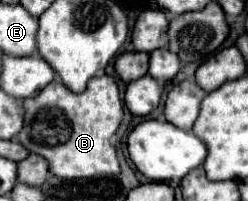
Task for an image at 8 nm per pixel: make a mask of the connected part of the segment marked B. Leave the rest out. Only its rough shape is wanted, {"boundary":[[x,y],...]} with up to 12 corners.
{"boundary":[[113,77],[27,99],[17,139],[53,175],[121,173]]}

